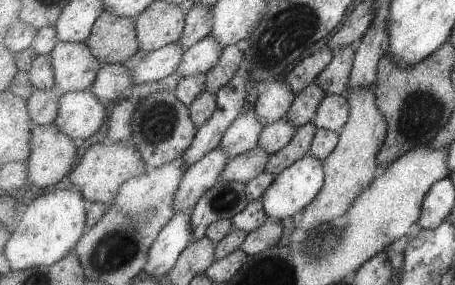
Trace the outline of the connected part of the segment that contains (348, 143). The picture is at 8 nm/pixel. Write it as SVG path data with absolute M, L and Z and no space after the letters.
M371 88L349 91L349 121L340 131L338 148L323 162L326 181L318 196L304 209L299 228L309 233L317 225L341 220L354 201L375 181L375 169L380 165L379 152L389 135L388 121L376 102Z

